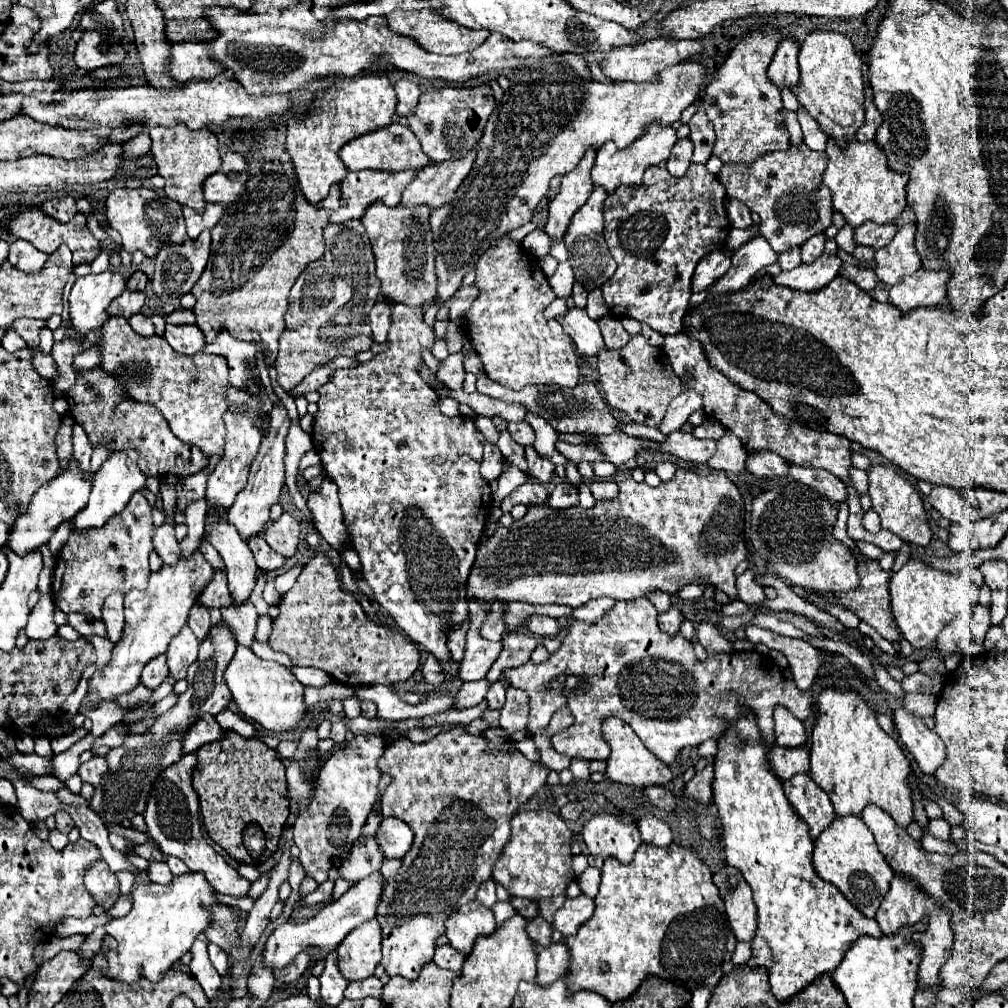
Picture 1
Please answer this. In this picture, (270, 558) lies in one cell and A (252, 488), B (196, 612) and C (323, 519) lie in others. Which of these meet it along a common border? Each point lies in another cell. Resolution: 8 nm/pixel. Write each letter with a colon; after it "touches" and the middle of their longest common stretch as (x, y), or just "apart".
A: touches (251, 535)
B: apart
C: apart

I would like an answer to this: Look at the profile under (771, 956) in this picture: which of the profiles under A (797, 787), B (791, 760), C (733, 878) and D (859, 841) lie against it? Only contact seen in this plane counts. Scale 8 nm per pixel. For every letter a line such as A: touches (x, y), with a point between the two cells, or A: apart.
A: touches (797, 812)
B: touches (771, 767)
C: touches (752, 895)
D: touches (836, 886)

